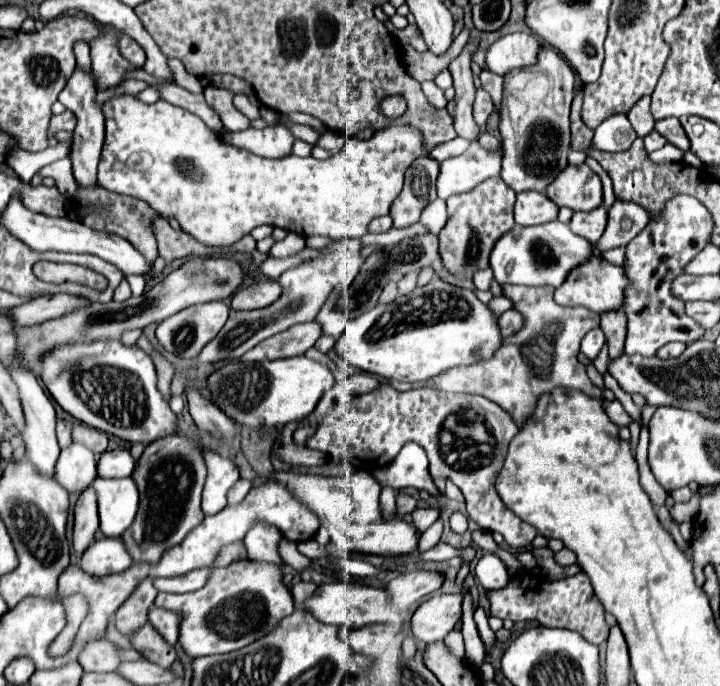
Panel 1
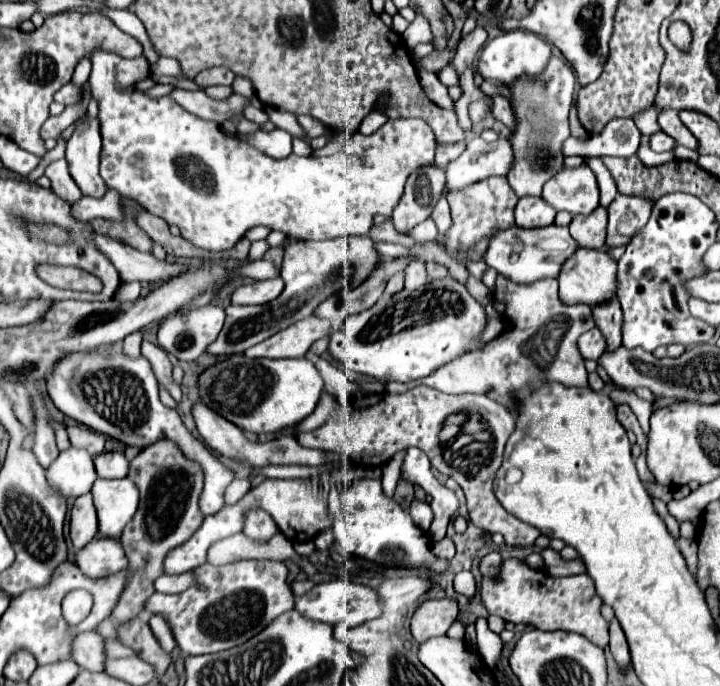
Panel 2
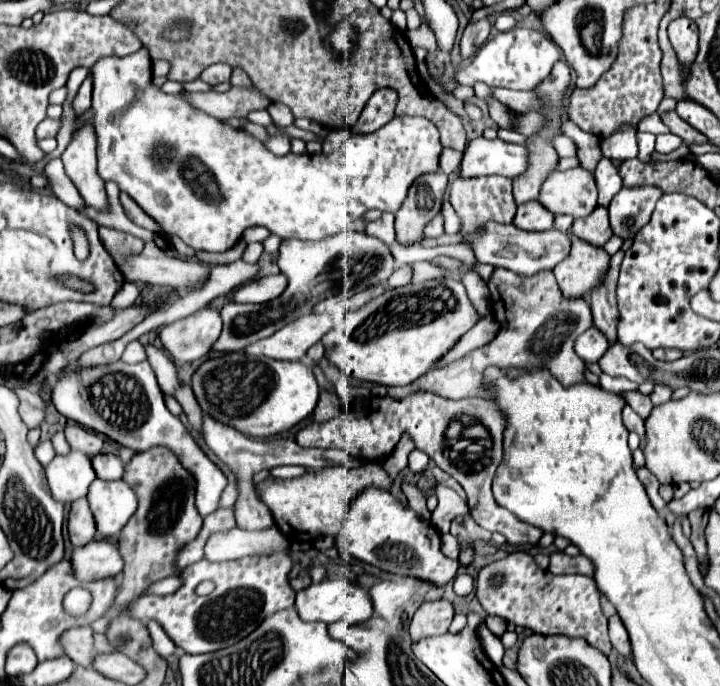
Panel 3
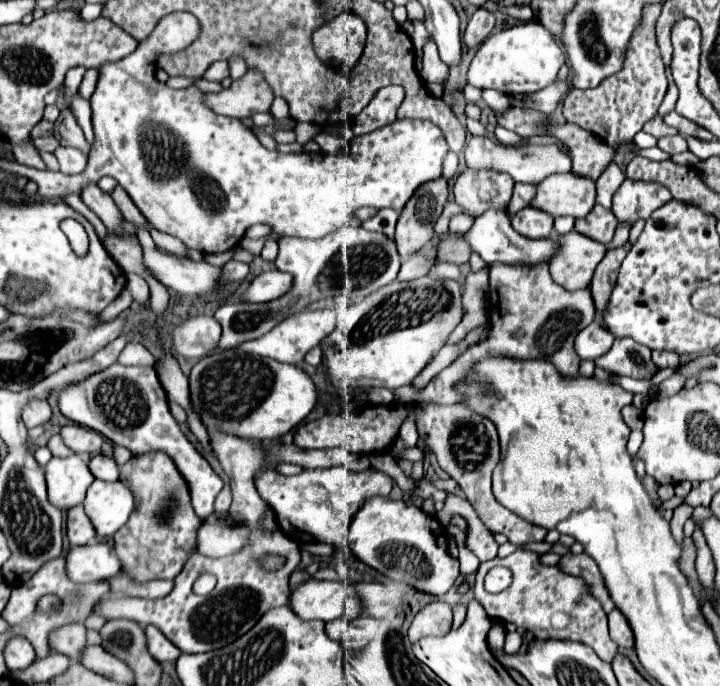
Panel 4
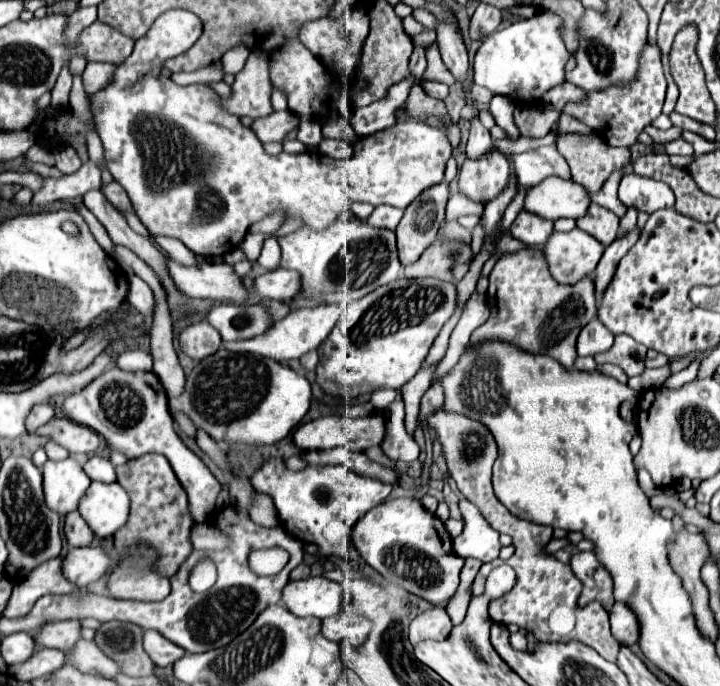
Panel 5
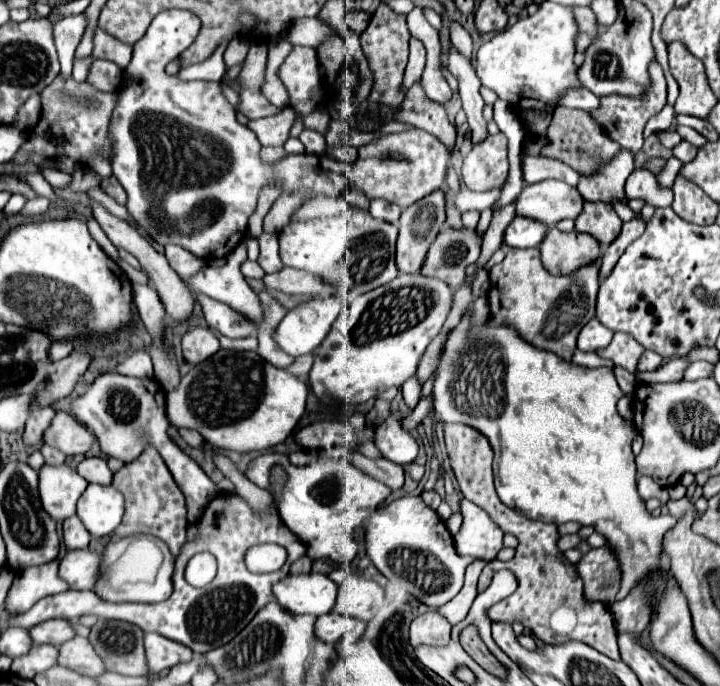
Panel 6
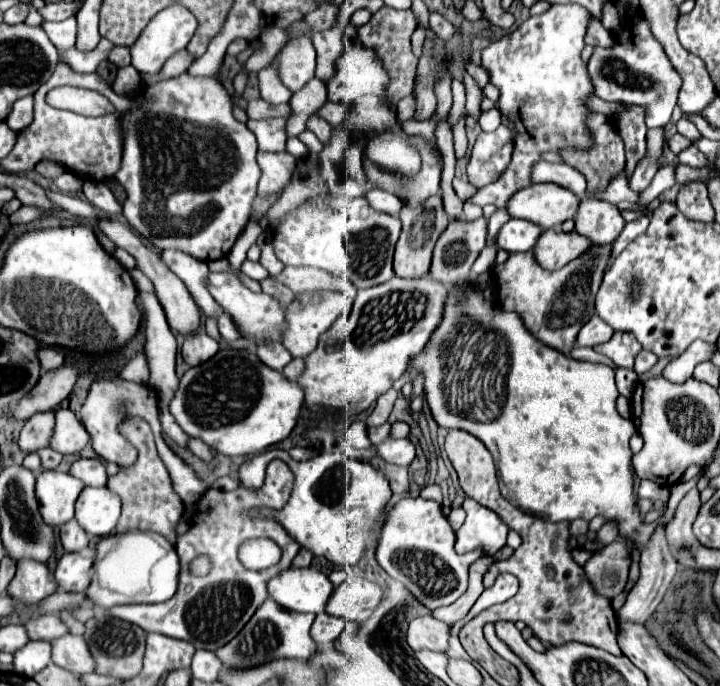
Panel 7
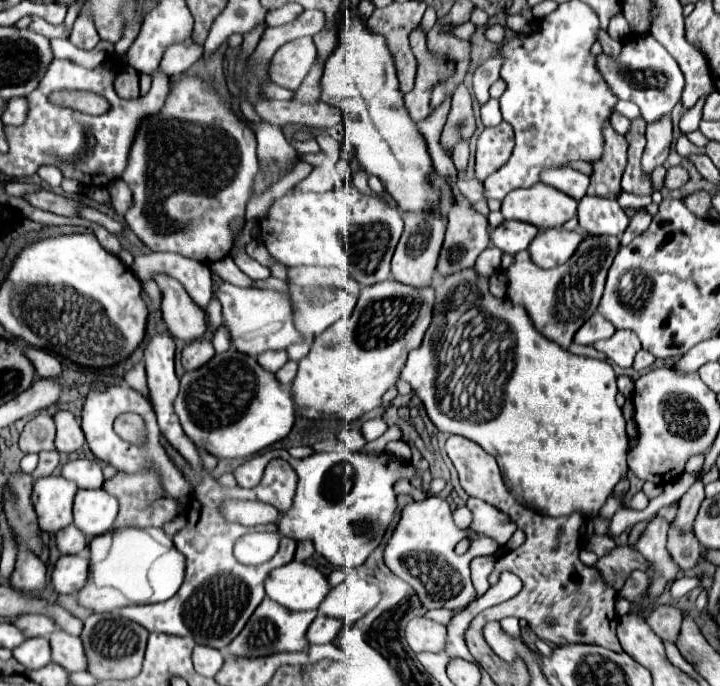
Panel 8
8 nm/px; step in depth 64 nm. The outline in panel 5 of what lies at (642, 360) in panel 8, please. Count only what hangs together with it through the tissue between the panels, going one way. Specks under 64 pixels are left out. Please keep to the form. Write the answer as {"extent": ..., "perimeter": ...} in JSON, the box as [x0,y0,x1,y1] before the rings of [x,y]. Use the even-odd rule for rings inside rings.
{"extent":[646,350,672,368],"perimeter":[[[648,350],[648,356],[646,356],[646,366],[648,368],[660,368],[660,366],[668,366],[672,360],[656,350]]]}

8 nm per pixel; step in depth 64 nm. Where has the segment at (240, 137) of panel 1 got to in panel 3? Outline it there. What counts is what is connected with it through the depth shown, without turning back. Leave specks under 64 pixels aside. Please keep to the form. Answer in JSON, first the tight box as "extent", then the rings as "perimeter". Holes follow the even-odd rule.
{"extent":[264,132,290,156],"perimeter":[[[278,132],[276,136],[268,136],[268,140],[264,142],[264,146],[270,152],[274,152],[276,156],[284,156],[284,154],[290,152],[290,138],[288,138],[288,134]]]}

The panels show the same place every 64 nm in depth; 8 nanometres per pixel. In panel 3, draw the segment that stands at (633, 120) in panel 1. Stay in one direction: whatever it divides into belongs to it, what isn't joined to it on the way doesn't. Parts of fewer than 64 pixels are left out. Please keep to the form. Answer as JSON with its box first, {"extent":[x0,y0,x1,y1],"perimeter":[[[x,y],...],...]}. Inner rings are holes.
{"extent":[638,112,668,134],"perimeter":[[[654,112],[652,116],[646,116],[644,120],[640,120],[638,131],[648,132],[650,134],[666,134],[666,132],[668,132],[668,128],[662,124],[660,116]]]}

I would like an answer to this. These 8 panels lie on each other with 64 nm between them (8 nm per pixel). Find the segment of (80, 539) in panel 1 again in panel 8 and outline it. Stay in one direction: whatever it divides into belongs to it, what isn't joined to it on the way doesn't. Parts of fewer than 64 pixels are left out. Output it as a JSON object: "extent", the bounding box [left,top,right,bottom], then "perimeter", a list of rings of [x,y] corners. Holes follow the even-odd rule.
{"extent":[56,524,88,554],"perimeter":[[[70,524],[68,528],[62,528],[56,534],[56,544],[62,554],[78,554],[88,546],[88,540],[74,524]]]}

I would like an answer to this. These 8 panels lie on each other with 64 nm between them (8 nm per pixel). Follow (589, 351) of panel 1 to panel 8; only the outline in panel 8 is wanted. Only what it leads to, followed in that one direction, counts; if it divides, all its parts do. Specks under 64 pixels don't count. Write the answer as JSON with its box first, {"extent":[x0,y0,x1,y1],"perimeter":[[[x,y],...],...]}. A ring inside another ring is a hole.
{"extent":[574,312,616,346],"perimeter":[[[596,312],[596,314],[594,314],[586,324],[582,324],[582,328],[576,332],[574,342],[576,342],[576,344],[590,346],[590,344],[594,344],[594,342],[598,342],[598,340],[608,340],[614,332],[616,332],[616,328],[614,328],[604,316],[600,316],[600,314]]]}

